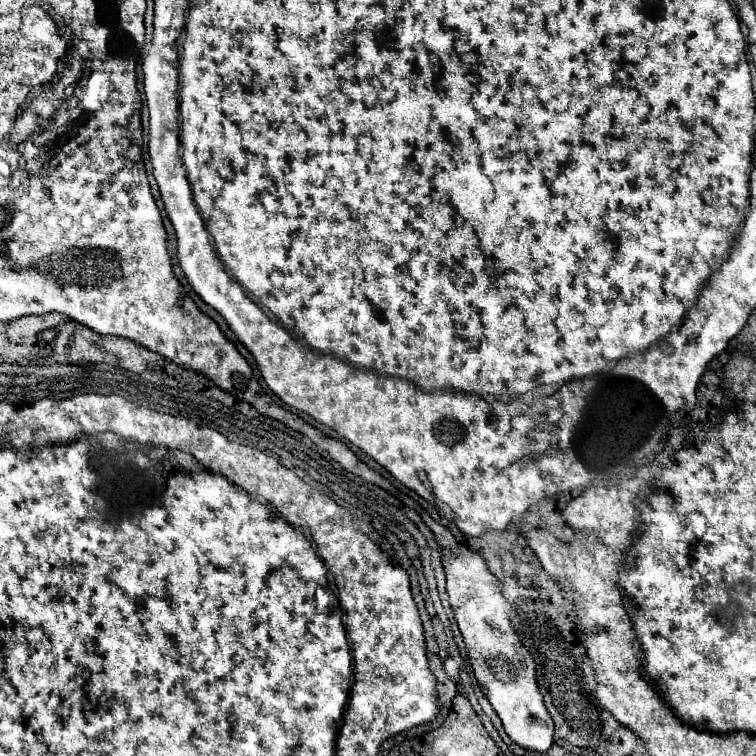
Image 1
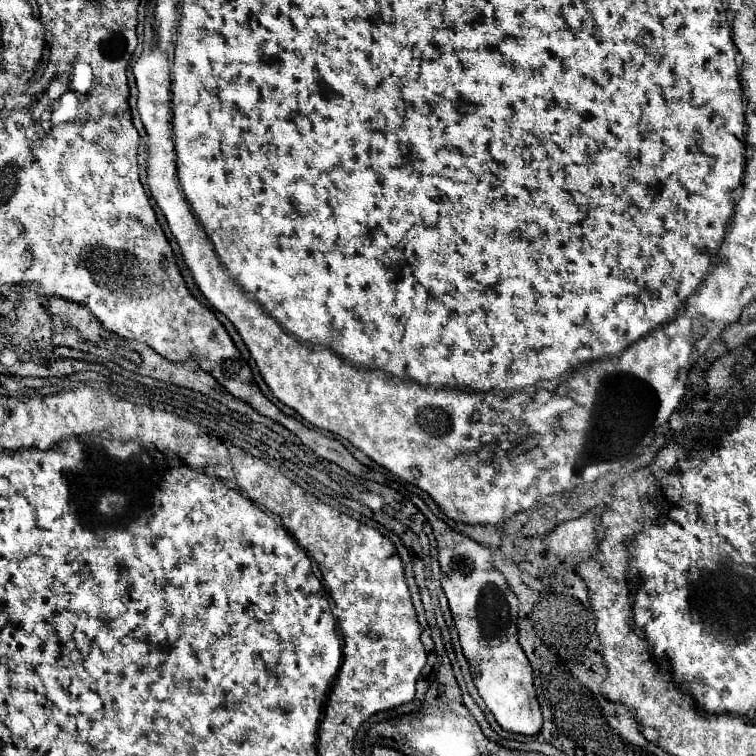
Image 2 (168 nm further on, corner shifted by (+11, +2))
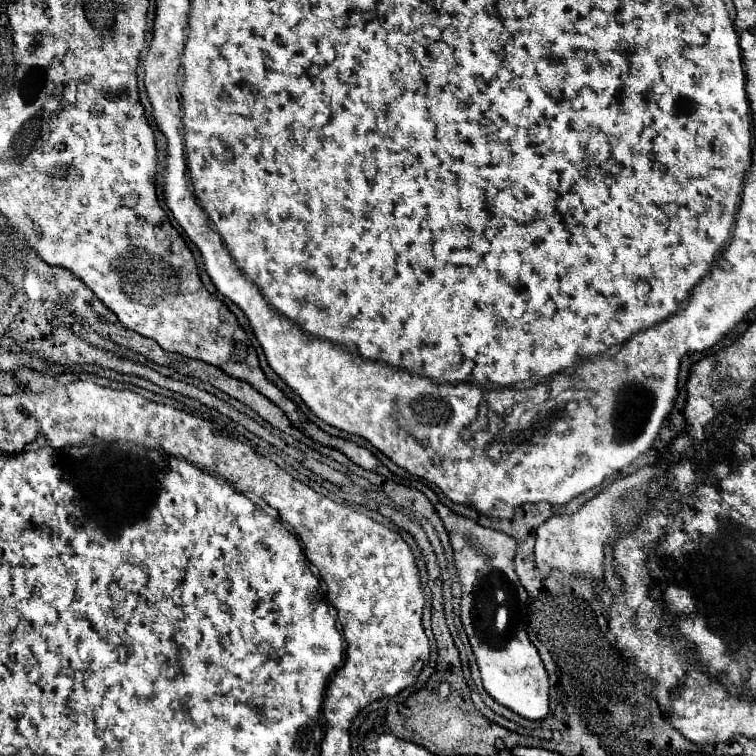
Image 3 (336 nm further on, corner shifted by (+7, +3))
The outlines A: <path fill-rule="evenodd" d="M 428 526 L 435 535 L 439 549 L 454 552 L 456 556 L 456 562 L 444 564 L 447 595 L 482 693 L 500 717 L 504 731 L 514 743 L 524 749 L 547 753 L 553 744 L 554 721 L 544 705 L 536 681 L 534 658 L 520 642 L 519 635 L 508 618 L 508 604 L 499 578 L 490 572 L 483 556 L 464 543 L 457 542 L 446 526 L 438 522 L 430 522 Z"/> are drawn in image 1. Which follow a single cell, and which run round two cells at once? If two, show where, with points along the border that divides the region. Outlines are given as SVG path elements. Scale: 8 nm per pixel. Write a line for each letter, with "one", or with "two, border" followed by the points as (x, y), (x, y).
A: one

